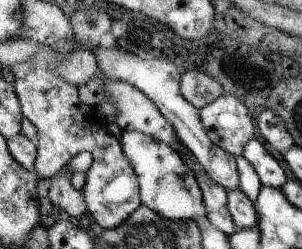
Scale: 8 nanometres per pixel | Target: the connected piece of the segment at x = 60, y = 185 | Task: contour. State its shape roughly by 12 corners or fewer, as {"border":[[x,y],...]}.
{"border":[[64,169],[50,180],[48,197],[64,216],[87,214],[83,191]]}

